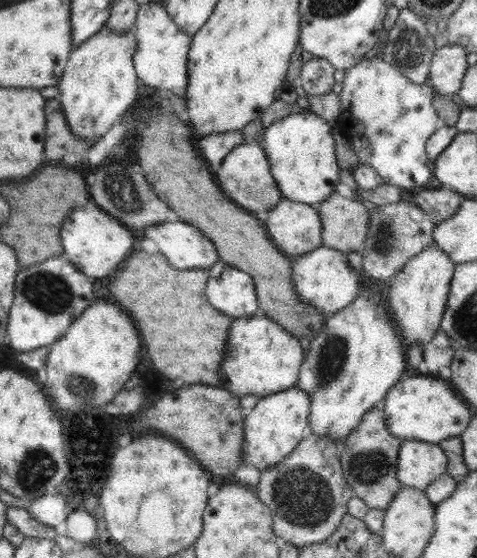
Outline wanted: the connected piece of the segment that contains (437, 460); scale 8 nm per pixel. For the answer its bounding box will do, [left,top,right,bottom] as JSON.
[396,440,447,490]

